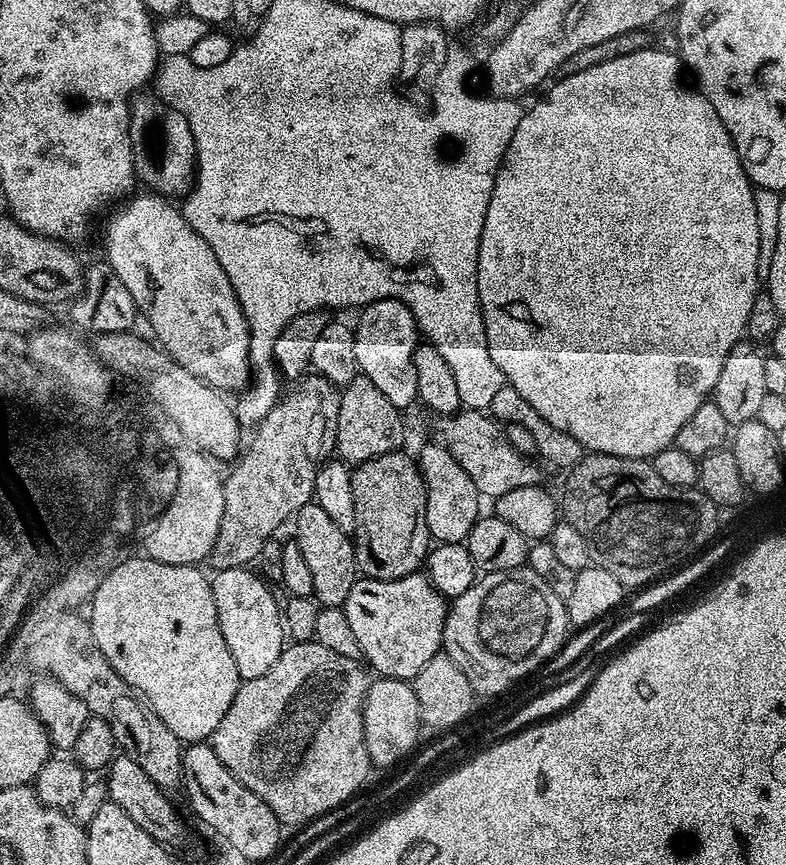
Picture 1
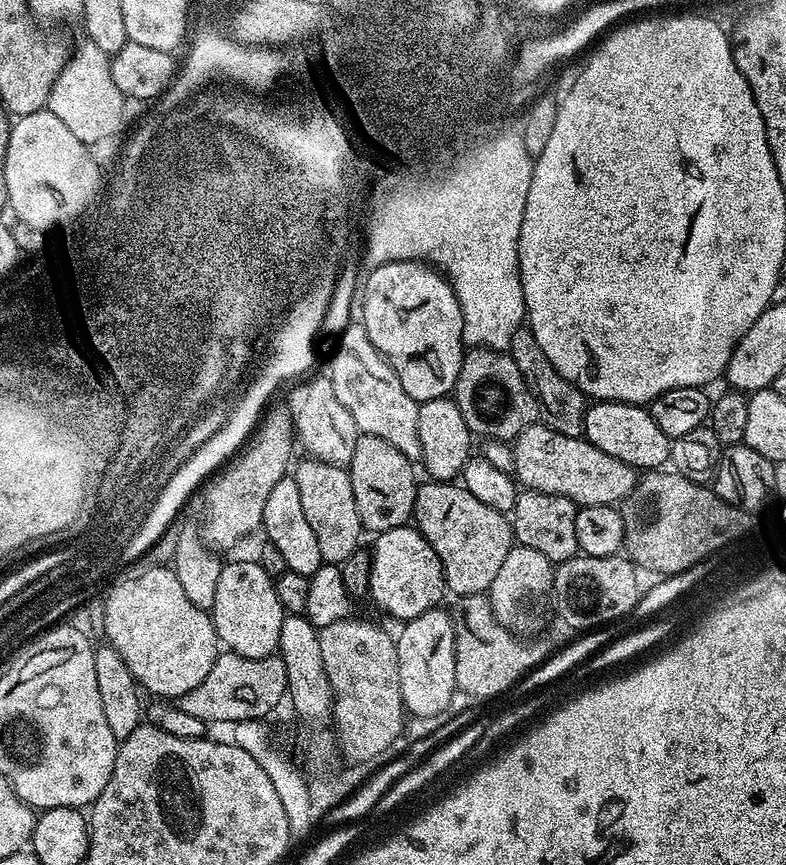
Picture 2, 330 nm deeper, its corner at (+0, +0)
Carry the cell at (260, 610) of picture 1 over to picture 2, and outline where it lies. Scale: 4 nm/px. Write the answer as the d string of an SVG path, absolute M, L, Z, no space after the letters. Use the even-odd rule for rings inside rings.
M231 561L221 567L214 606L210 609L217 641L227 651L246 658L266 658L278 649L278 633L286 615L278 602L276 581L263 568L263 563Z

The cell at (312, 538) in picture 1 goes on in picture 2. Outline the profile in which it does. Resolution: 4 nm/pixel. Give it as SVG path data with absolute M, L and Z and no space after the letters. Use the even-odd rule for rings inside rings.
M304 458L298 464L294 468L298 495L302 510L306 513L306 522L310 522L310 530L314 530L318 551L322 554L324 563L337 566L344 564L361 547L362 535L358 506L354 502L354 486L350 482L347 467L327 464L313 458Z

